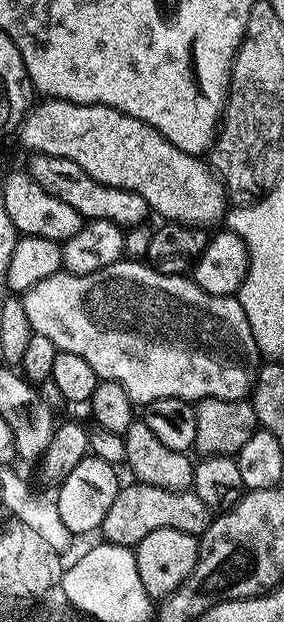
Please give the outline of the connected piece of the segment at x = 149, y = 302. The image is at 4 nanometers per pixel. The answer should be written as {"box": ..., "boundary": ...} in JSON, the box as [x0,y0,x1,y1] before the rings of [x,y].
{"box":[21,259,261,407],"boundary":[[[120,259],[117,263],[113,263],[101,271],[93,271],[89,275],[77,275],[66,271],[49,275],[49,279],[41,279],[35,285],[29,286],[22,294],[21,300],[25,315],[29,317],[32,333],[45,335],[45,339],[49,339],[49,343],[53,343],[58,352],[81,355],[81,359],[85,359],[85,363],[89,363],[89,367],[93,367],[93,371],[99,378],[105,381],[118,381],[121,387],[125,387],[129,399],[136,406],[142,407],[153,399],[161,399],[162,397],[176,397],[198,403],[205,397],[225,399],[226,401],[242,401],[252,396],[255,379],[259,376],[261,368],[261,354],[253,339],[249,319],[245,319],[245,311],[241,307],[238,296],[209,295],[190,276],[170,277],[164,273],[158,273],[142,260]]]}

